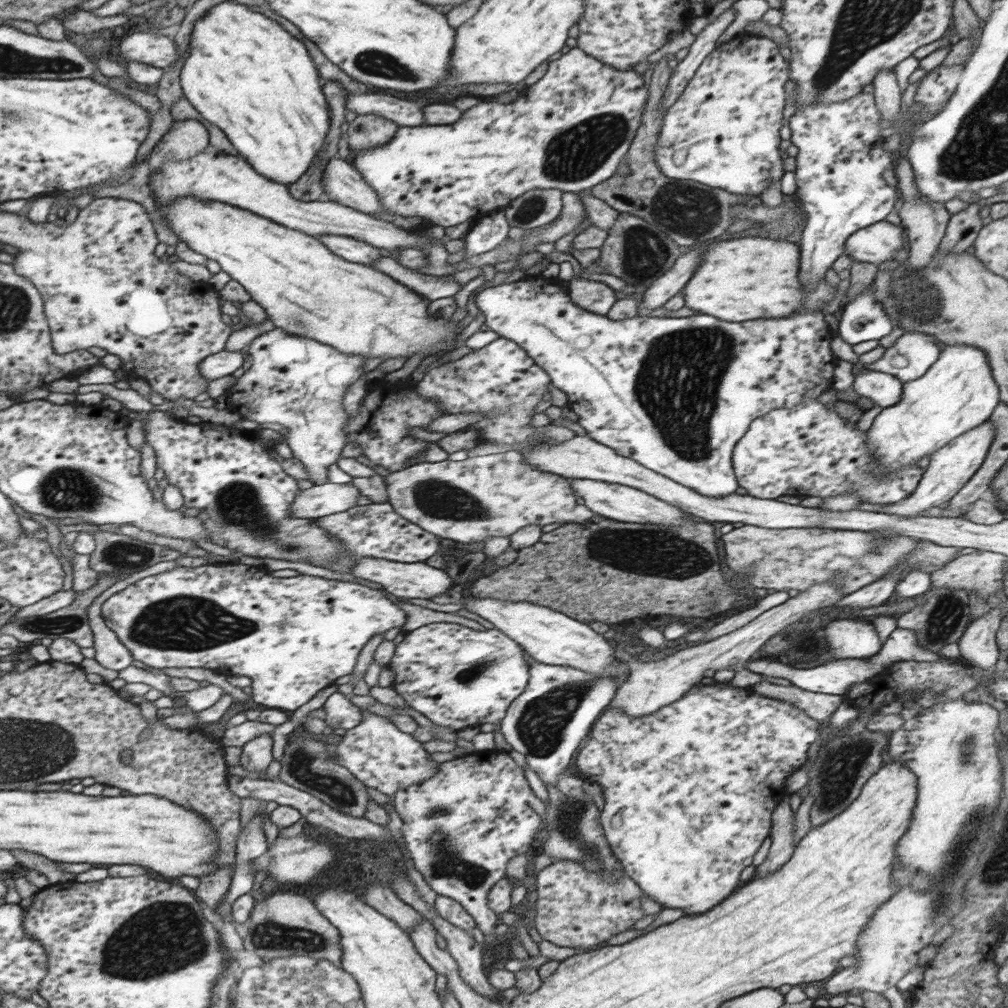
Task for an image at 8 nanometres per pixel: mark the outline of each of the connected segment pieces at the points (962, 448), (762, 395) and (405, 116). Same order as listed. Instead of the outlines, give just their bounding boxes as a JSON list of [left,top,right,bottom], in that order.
[[858,419,997,516],[475,278,838,496],[345,92,426,127]]

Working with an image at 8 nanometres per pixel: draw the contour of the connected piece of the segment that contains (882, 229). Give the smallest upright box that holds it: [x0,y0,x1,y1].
[844,219,904,266]

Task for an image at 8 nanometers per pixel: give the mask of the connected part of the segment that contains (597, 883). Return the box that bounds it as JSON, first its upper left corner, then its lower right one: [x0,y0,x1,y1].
[534,860,646,952]

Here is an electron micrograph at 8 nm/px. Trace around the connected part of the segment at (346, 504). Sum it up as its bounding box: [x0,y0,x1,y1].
[290,481,360,519]

